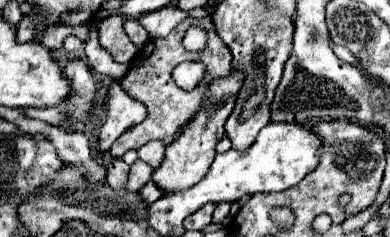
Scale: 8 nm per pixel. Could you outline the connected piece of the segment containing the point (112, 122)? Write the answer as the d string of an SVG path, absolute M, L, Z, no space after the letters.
M114 82L108 90L108 114L104 124L100 126L100 138L98 138L98 150L106 152L110 150L112 142L126 132L128 128L140 124L146 118L144 104L130 98L118 82Z

